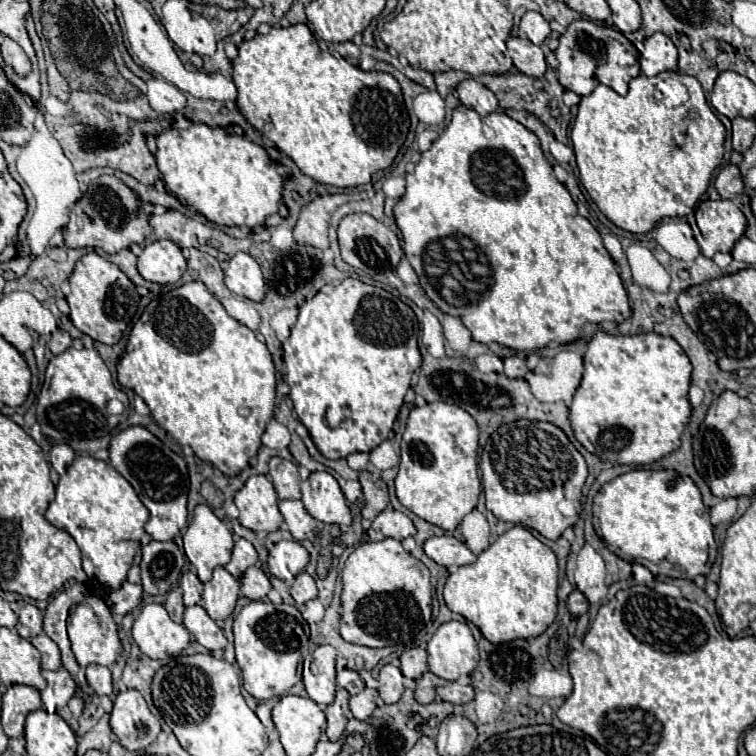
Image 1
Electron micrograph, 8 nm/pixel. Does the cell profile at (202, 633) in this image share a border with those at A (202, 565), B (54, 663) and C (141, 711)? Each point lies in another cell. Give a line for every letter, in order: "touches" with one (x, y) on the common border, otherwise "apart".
A: apart
B: apart
C: apart

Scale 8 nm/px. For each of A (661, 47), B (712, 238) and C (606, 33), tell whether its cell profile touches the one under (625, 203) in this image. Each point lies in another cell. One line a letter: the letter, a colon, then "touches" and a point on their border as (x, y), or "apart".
A: touches (658, 74)
B: touches (692, 211)
C: touches (612, 88)

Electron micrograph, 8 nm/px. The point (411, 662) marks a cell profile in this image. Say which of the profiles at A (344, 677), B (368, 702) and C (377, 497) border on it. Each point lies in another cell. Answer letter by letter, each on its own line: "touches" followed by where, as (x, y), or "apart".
A: apart
B: apart
C: apart

